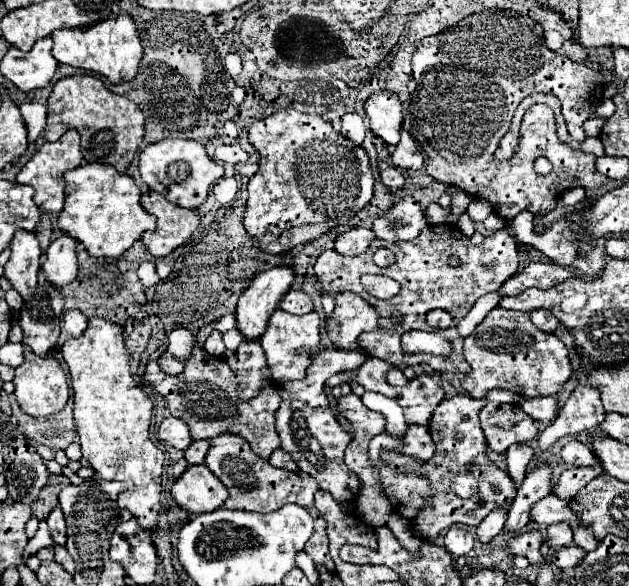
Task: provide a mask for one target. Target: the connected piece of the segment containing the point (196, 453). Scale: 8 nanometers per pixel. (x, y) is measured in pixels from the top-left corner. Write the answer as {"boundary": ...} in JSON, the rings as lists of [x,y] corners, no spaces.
{"boundary":[[[193,441],[191,447],[185,451],[187,463],[189,463],[189,465],[199,465],[199,463],[203,463],[209,447],[211,447],[209,441]]]}

